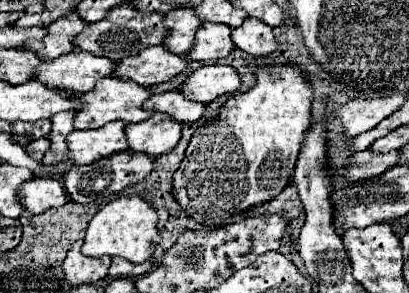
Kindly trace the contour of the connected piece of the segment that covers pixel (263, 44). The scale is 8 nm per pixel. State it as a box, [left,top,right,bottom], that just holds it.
[232,17,276,57]

